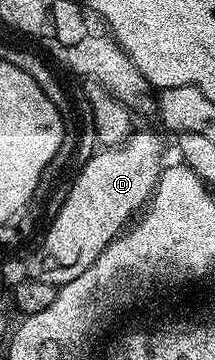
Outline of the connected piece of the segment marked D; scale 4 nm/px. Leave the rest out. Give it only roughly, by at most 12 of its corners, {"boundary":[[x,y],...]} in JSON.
{"boundary":[[134,130],[71,180],[28,279],[79,278],[146,207],[161,140]]}

